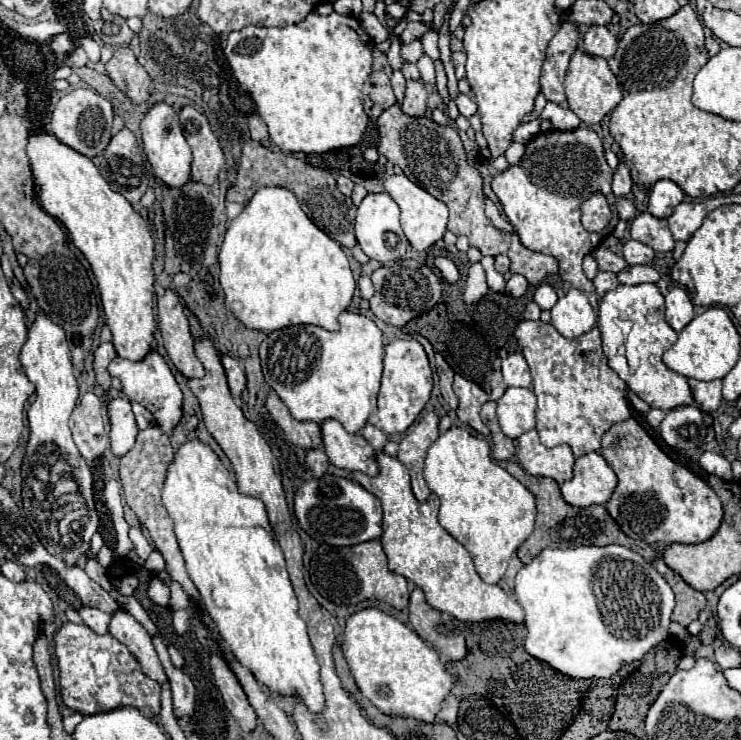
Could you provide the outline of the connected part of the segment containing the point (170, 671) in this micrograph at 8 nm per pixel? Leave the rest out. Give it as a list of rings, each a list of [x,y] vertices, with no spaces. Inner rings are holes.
[[[150,636],[152,644],[158,652],[158,658],[164,666],[164,672],[168,676],[170,682],[170,690],[172,690],[172,702],[174,702],[174,714],[180,716],[190,716],[194,712],[194,700],[196,700],[196,688],[192,684],[192,680],[170,662],[170,656],[166,652],[166,644],[162,642],[160,636]]]

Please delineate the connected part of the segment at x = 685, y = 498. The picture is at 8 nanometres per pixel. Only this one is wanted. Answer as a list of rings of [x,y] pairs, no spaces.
[[[634,418],[614,424],[602,436],[602,456],[618,476],[618,486],[616,486],[612,498],[608,500],[606,510],[618,522],[618,526],[622,528],[622,532],[626,536],[630,536],[634,540],[644,540],[648,544],[656,544],[656,542],[698,544],[698,542],[704,542],[710,536],[714,536],[714,532],[718,530],[720,520],[722,520],[722,502],[716,496],[716,492],[702,478],[694,476],[688,468],[672,462]]]

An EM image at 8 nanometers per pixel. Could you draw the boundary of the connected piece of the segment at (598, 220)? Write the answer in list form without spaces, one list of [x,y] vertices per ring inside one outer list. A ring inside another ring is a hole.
[[[594,192],[588,200],[584,200],[580,204],[580,212],[582,212],[582,226],[588,232],[600,232],[610,222],[610,206],[602,196],[602,192]]]

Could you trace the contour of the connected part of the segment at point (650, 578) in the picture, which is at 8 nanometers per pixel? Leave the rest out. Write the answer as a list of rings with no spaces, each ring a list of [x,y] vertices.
[[[608,544],[608,546],[578,546],[578,548],[546,548],[542,550],[530,564],[526,564],[518,574],[516,574],[516,588],[514,594],[518,598],[518,602],[522,604],[526,618],[524,618],[524,626],[528,630],[526,640],[524,640],[524,648],[530,656],[550,664],[554,670],[572,676],[577,679],[602,679],[612,678],[624,664],[630,664],[634,660],[642,660],[646,656],[648,650],[652,650],[656,644],[660,644],[666,636],[668,636],[668,626],[670,626],[670,616],[674,610],[674,592],[668,586],[668,582],[662,578],[662,574],[648,562],[644,560],[640,554],[632,552],[630,548],[618,546],[618,544]]]

